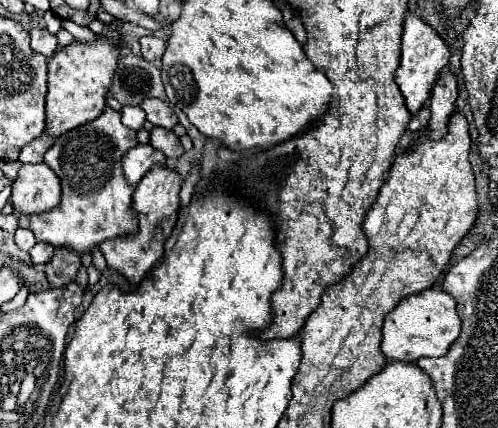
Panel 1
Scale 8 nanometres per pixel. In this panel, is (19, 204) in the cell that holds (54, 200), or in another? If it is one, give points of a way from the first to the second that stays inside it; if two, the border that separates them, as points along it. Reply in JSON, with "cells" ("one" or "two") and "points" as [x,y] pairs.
{"cells":"one","points":[[24,204]]}

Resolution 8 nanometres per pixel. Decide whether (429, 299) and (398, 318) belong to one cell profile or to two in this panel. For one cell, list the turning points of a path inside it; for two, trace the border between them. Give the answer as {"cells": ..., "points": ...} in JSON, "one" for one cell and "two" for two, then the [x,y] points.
{"cells":"one","points":[[415,307]]}

